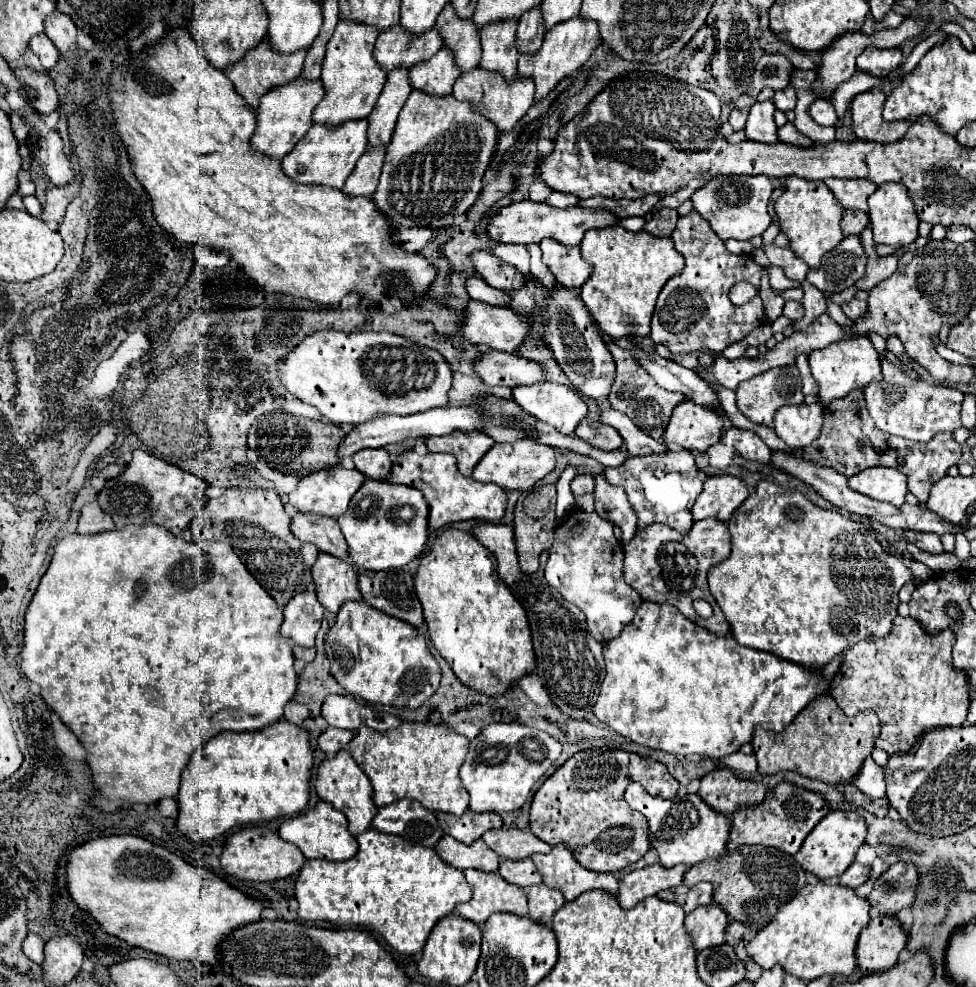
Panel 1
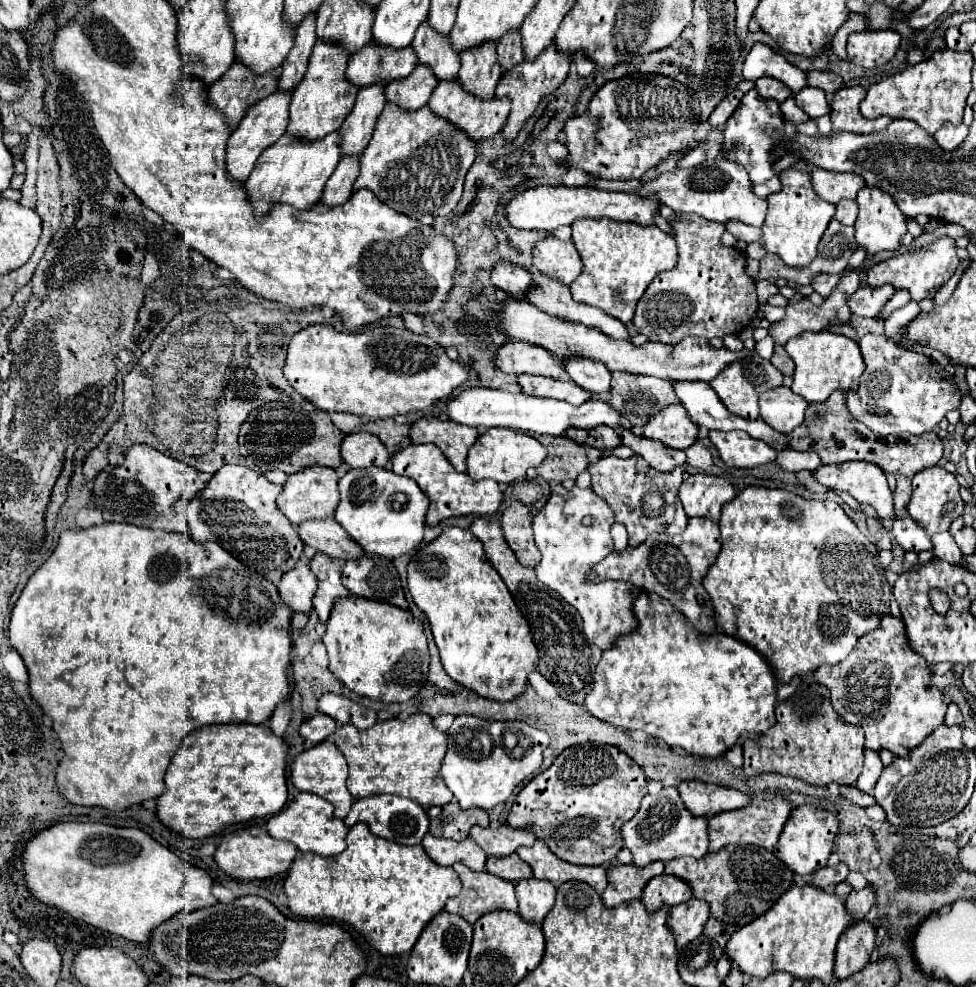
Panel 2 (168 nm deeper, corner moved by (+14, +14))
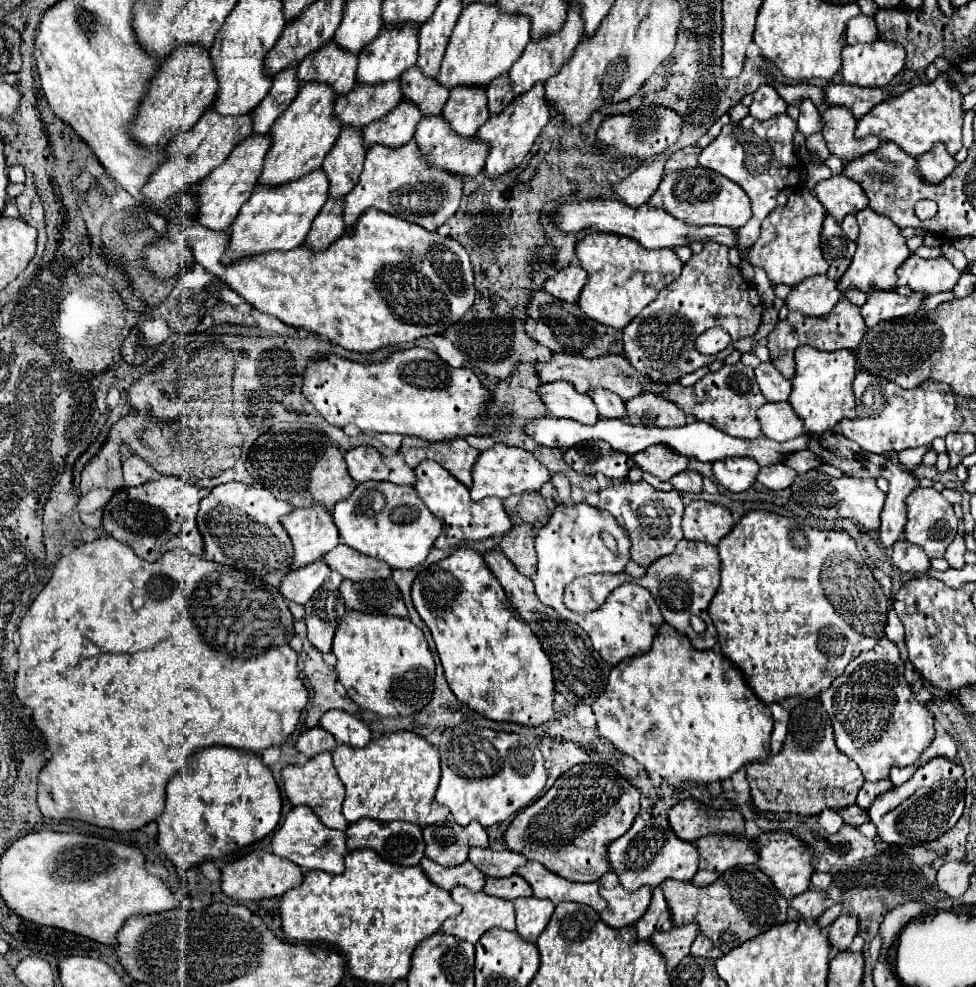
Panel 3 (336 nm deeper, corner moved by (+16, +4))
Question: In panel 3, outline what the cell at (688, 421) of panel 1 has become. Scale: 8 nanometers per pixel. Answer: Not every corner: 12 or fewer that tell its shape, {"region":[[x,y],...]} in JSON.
{"region":[[646,448],[632,458],[660,482],[688,468],[684,456]]}

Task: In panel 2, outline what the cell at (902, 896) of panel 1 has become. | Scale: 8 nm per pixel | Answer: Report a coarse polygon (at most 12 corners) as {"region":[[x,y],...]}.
{"region":[[872,886],[852,890],[846,898],[846,910],[854,920],[862,920],[876,892]]}

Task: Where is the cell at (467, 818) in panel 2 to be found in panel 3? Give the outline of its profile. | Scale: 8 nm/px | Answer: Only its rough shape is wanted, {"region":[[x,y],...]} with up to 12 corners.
{"region":[[454,820],[424,828],[426,856],[440,866],[488,848],[480,824]]}

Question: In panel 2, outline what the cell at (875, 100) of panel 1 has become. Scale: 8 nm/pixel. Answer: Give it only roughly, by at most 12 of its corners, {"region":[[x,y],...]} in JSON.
{"region":[[844,86],[832,98],[832,130],[882,132],[892,118],[860,112],[866,88]]}

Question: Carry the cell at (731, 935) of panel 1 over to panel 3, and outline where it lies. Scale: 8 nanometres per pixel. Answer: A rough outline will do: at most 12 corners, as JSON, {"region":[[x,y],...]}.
{"region":[[698,934],[692,956],[716,960],[720,952],[706,936]]}

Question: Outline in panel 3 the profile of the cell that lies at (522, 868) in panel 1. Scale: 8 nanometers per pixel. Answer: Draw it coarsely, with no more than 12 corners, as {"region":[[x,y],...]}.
{"region":[[516,874],[504,880],[486,878],[482,892],[502,900],[532,896]]}

